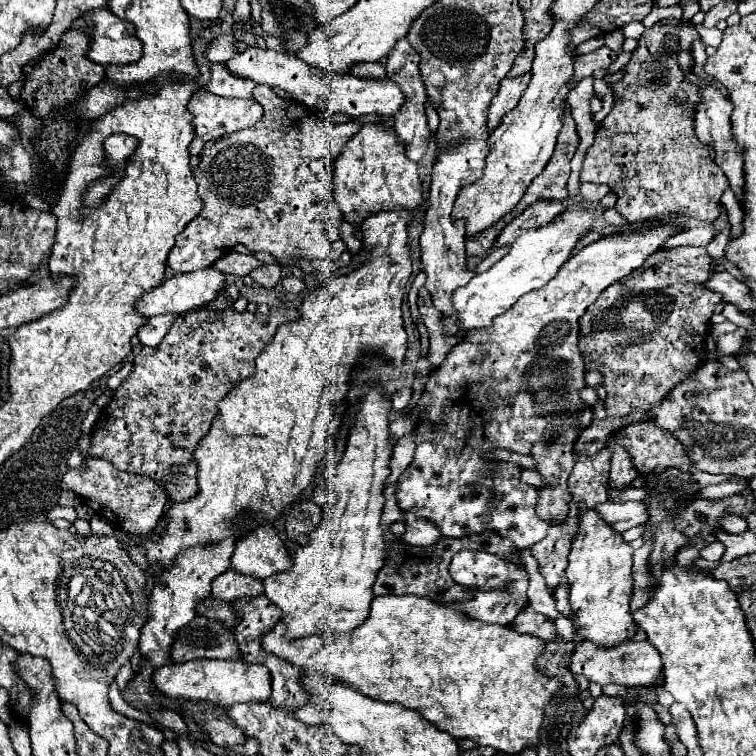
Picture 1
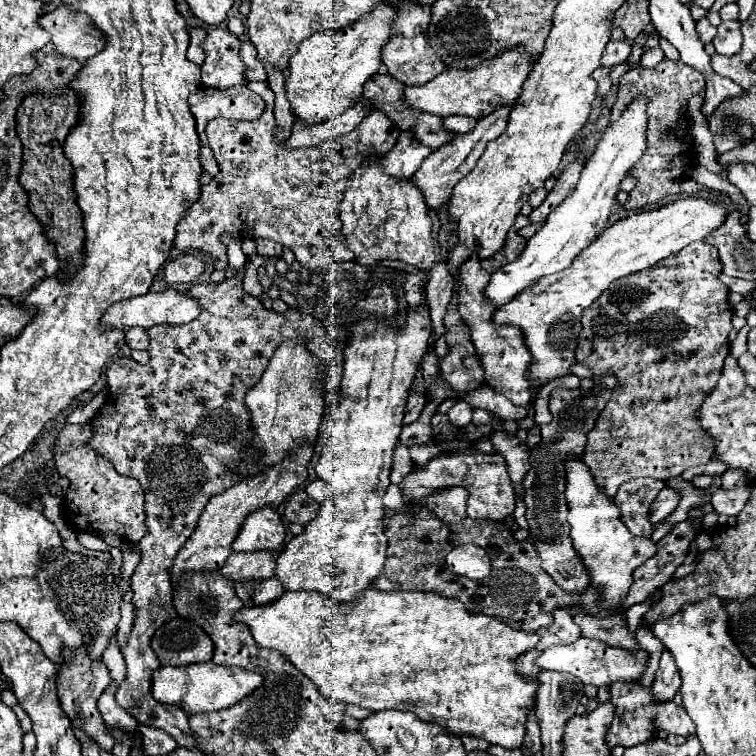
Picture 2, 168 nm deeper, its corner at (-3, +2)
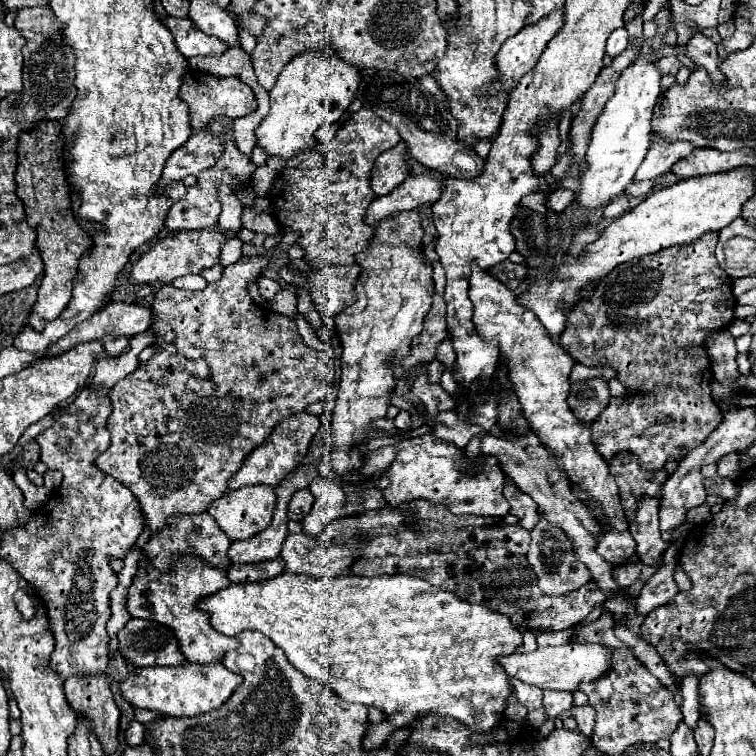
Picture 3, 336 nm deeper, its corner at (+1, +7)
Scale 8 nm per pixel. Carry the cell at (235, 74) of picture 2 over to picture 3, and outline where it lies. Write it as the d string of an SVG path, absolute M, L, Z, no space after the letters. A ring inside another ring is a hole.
M165 17L163 25L175 37L177 51L185 59L195 57L195 55L221 55L227 51L227 47L223 47L223 43L219 43L219 39L199 31L199 27L195 27L195 23L187 17L185 19Z

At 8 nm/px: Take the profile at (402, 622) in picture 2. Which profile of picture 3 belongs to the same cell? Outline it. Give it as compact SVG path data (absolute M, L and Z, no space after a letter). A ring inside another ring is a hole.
M281 573L273 579L267 581L259 581L259 583L231 583L229 587L207 595L203 599L199 599L197 609L209 613L209 621L211 625L227 635L227 637L235 637L245 629L253 629L253 631L261 631L265 637L269 637L277 647L283 649L285 657L291 661L291 665L295 669L299 669L305 677L311 677L323 685L329 685L341 699L345 699L347 703L363 703L363 705L371 705L377 709L383 709L387 713L387 719L381 725L371 725L367 737L363 739L363 749L365 751L373 751L379 749L387 737L407 725L411 719L419 717L419 715L447 715L453 719L459 719L461 723L467 723L467 727L475 729L475 731L487 731L491 727L495 727L501 719L503 719L503 711L505 711L505 701L509 695L513 695L513 689L507 681L507 675L503 675L503 671L499 671L499 663L495 663L495 659L503 653L515 653L517 647L521 645L521 631L501 613L495 613L483 605L473 605L467 603L463 599L459 599L455 593L443 591L439 587L433 587L431 583L413 577L413 575L403 575L403 573L395 573L395 575L383 575L383 577L359 577L359 575L337 575L337 577L309 577L309 575L291 575L291 573Z

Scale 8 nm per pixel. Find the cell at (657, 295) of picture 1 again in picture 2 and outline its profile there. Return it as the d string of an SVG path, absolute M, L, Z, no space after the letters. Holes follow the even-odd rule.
M693 242L678 254L661 260L657 266L615 280L583 310L583 332L575 348L577 362L583 362L595 376L617 378L617 388L611 390L611 400L589 432L583 452L583 462L589 466L595 484L609 498L613 498L617 488L627 480L643 476L667 480L683 474L687 468L707 464L709 458L713 458L711 438L699 428L695 408L699 408L703 396L717 384L723 358L729 354L727 334L731 332L733 308L727 302L729 288L717 280L719 272L721 262L717 248L707 242Z

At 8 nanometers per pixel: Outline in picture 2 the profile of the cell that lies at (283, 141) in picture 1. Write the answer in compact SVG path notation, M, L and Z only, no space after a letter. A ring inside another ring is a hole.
M251 82L249 88L259 92L265 100L265 112L253 122L215 118L207 124L207 140L219 174L203 186L199 202L195 202L187 218L179 222L175 248L179 248L179 238L201 238L195 242L195 250L209 254L215 269L221 270L227 267L227 246L217 238L225 232L243 238L253 230L255 240L269 238L291 248L295 258L313 272L331 268L335 262L353 260L355 256L347 248L339 220L345 176L361 164L359 158L363 154L387 154L399 138L399 128L381 110L371 110L353 132L319 146L291 150L285 140L275 138L277 124L269 84Z

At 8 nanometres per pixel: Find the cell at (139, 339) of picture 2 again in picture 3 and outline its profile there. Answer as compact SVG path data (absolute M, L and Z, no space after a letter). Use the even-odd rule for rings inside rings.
M107 335L107 339L101 339L101 343L103 343L103 351L105 351L107 355L117 357L117 355L121 355L123 349L129 345L129 339L127 339L127 337L115 339L115 337L109 337L109 335Z

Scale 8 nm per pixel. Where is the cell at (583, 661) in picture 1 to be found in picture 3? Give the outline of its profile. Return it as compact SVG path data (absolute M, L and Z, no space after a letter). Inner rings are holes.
M565 643L559 647L539 647L525 655L505 655L499 657L497 663L505 669L507 677L517 677L527 685L535 685L539 689L575 691L579 683L591 683L607 671L607 655L611 655L611 651L607 651L607 647L599 647L597 643Z

